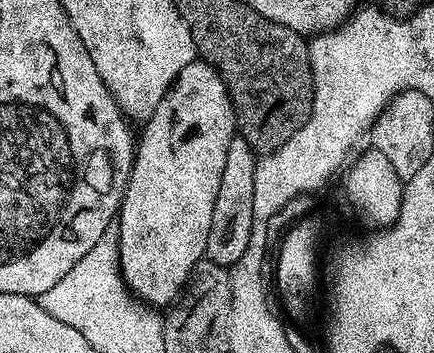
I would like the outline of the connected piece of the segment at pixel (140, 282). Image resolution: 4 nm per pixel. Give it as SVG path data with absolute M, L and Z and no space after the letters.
M198 58L191 61L187 66L183 66L183 70L177 75L175 82L159 102L159 106L153 108L151 118L144 121L143 128L145 128L145 133L142 136L140 133L135 144L133 169L129 175L129 184L125 188L125 196L121 200L121 211L115 221L115 231L121 259L121 276L125 280L126 288L138 301L160 310L161 307L164 309L166 306L172 305L182 295L185 285L189 283L190 272L200 260L206 259L207 234L211 234L213 229L213 215L217 212L217 199L223 182L223 166L227 166L227 150L231 150L231 142L234 136L238 135L237 112L233 109L232 98L229 97L228 84L218 74L217 69L212 68L205 60Z

